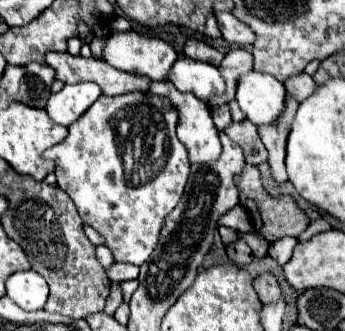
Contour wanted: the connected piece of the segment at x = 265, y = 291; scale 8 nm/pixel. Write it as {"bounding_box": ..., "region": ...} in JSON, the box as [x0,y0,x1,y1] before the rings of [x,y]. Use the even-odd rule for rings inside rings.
{"bounding_box":[253,273,281,305],"region":[[[263,273],[253,281],[253,287],[261,299],[263,305],[269,303],[277,303],[281,299],[281,287],[277,283],[277,279],[271,273]]]}

